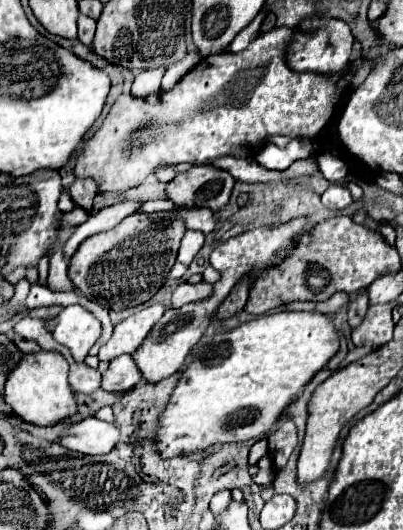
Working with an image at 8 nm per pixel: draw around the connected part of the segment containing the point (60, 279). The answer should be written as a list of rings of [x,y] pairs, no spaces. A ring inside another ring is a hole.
[[[55,249],[49,257],[49,289],[75,291],[71,279],[67,277],[67,261],[65,261],[61,249]]]

